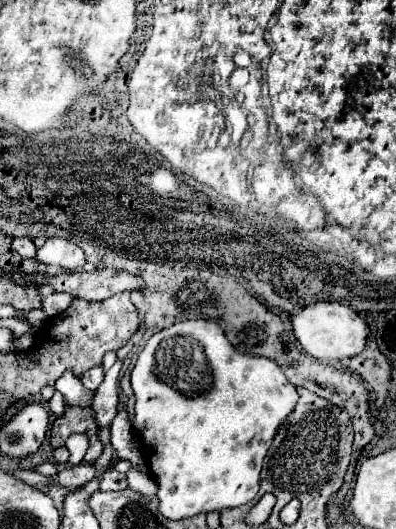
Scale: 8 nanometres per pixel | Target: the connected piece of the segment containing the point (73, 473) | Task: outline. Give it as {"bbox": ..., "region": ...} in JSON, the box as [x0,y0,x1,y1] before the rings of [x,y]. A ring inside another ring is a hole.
{"bbox":[48,464,94,490],"region":[[[92,464],[66,466],[56,476],[58,478],[54,482],[50,482],[48,486],[62,486],[62,488],[76,490],[76,488],[82,488],[86,482],[90,482],[94,478],[94,466]]]}

